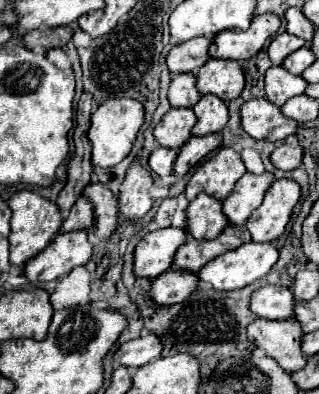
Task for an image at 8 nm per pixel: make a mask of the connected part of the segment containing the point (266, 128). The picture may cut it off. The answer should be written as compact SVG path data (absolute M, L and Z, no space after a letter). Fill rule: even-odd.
M252 98L240 108L242 128L256 140L280 142L294 136L298 122L282 116L280 108L270 104L266 98Z

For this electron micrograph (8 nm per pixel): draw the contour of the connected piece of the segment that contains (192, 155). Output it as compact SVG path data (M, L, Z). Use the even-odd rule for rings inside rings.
M208 134L208 136L192 136L184 148L180 148L176 160L174 160L174 176L182 178L192 166L196 166L206 154L216 150L220 146L220 134Z

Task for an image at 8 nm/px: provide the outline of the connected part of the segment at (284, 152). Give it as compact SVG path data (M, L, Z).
M282 144L272 150L270 162L274 164L274 168L290 172L302 164L302 148L298 144Z

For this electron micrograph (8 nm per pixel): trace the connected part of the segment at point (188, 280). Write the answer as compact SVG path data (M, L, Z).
M168 270L156 276L150 284L150 300L158 306L172 306L186 300L198 288L198 276L186 270Z

